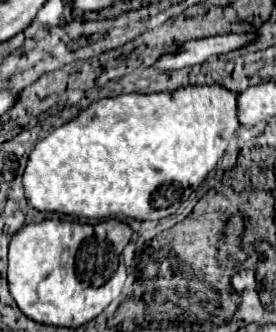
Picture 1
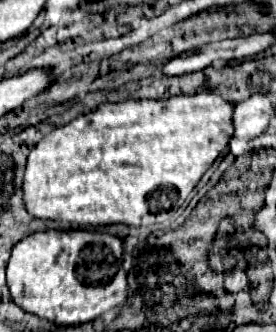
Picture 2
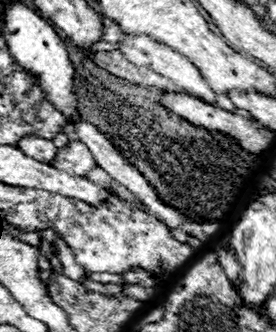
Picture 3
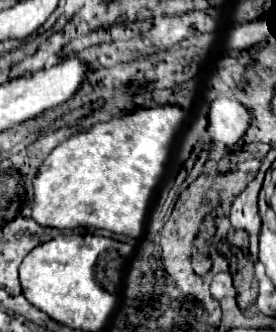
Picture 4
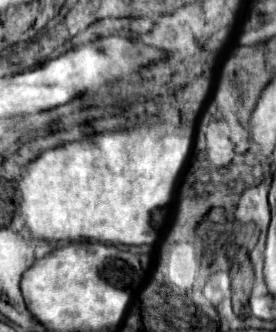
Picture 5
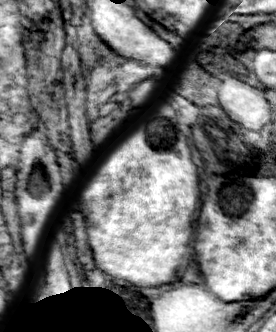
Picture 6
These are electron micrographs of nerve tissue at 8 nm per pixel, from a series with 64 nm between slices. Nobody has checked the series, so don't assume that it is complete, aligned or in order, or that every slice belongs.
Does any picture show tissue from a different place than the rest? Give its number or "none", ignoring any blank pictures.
3

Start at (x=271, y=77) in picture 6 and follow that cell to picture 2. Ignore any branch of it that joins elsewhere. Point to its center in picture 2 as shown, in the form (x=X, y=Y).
(x=238, y=282)

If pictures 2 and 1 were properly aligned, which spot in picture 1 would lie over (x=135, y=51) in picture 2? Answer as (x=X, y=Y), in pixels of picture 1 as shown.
(x=141, y=46)

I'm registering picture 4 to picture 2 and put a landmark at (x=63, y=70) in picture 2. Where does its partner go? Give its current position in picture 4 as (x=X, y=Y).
(x=77, y=73)

